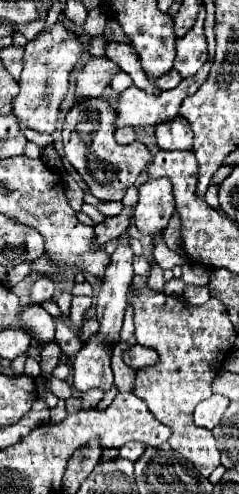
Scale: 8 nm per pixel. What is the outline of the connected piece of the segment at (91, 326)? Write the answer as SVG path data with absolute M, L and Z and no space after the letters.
M85 320L83 321L83 328L81 334L78 336L82 344L86 344L90 336L96 334L99 331L100 322L97 320Z

